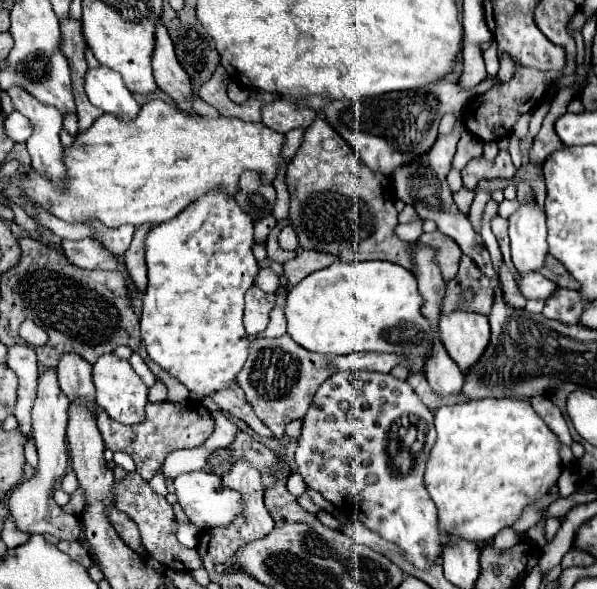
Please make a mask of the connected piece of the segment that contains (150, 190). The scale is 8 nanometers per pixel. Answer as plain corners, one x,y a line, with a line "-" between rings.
150,100
140,106
140,112
132,122
122,122
112,114
102,114
100,120
92,124
92,128
74,136
72,148
64,150
64,188
58,190
34,168
28,168
22,172
22,192
32,204
38,204
48,214
70,224
88,224
90,220
98,220
108,228
120,228
122,224
142,226
146,222
160,224
178,216
188,204
192,204
214,186
224,186
226,192
234,196
238,190
238,178
244,170
256,170
264,182
272,182
276,178
278,164
282,162
282,144
284,134
272,132
264,124
242,122
226,116
220,116
218,120
208,116
190,118
184,116
174,104

